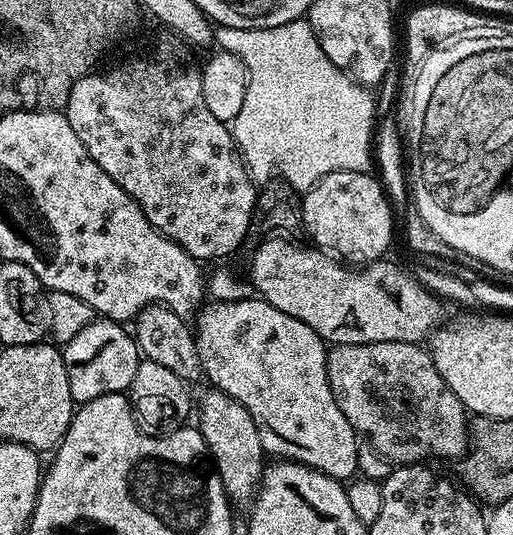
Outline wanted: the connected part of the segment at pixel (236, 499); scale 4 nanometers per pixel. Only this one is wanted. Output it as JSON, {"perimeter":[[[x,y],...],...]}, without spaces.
{"perimeter":[[[210,390],[197,400],[197,427],[205,438],[205,446],[211,455],[211,463],[219,473],[223,489],[232,505],[246,505],[254,497],[260,480],[263,478],[265,453],[261,434],[245,406],[237,402],[229,394],[218,390]]]}

